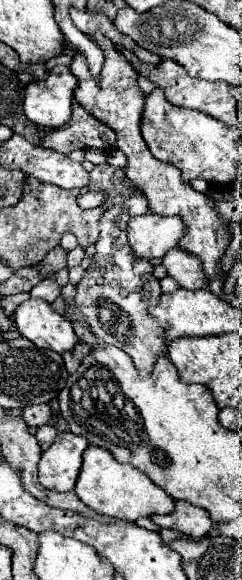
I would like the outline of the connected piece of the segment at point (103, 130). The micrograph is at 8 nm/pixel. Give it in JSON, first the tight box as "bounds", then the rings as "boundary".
{"bounds":[42,104,116,154],"boundary":[[[74,104],[68,126],[48,132],[42,140],[42,146],[62,154],[70,154],[72,150],[86,148],[102,148],[104,152],[114,152],[116,134],[104,122],[94,118],[86,108]]]}

